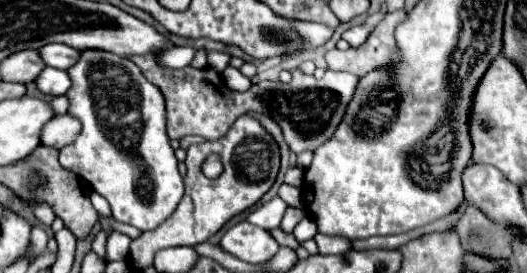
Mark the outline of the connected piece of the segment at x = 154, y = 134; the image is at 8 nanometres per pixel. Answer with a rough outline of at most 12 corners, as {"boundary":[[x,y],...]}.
{"boundary":[[85,50],[61,166],[155,230],[185,188],[165,96],[137,64]]}

